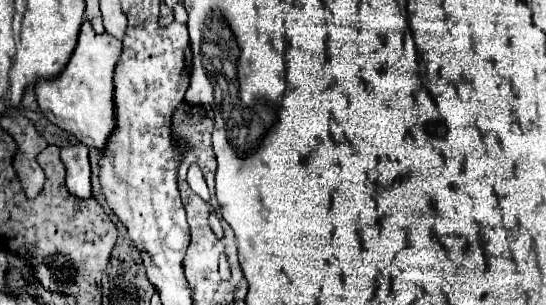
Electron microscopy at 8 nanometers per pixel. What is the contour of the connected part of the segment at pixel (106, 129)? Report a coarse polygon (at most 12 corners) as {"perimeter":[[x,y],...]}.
{"perimeter":[[82,22],[40,112],[88,148],[114,130],[122,42]]}

